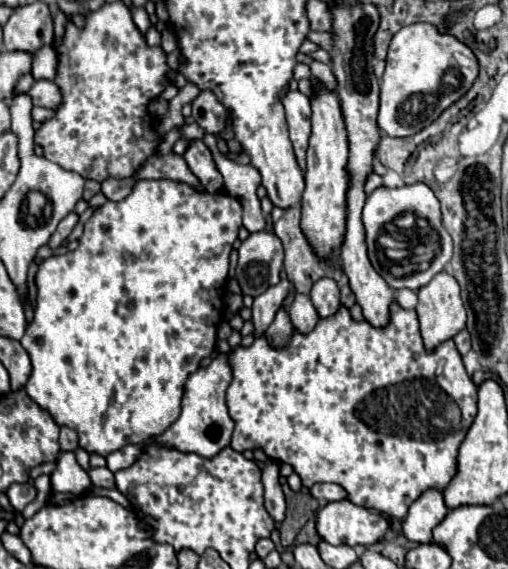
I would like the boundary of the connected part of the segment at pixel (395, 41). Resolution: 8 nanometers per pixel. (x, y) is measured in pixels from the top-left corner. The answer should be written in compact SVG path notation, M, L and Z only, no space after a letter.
M430 23L402 27L392 37L386 57L378 127L388 137L408 137L422 131L472 87L476 75L478 63L474 53L456 37L440 35Z

